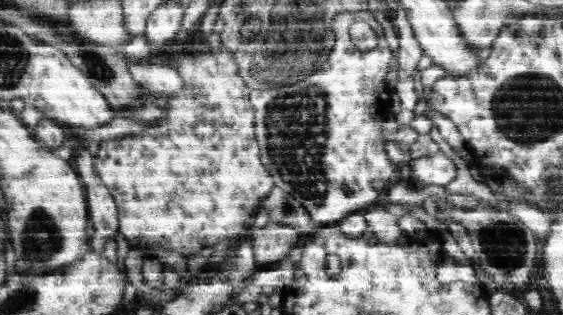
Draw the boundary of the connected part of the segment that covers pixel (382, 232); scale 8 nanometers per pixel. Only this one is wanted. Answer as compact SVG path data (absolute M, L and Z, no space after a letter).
M384 202L377 203L372 210L368 210L366 214L366 222L368 228L372 232L374 239L378 242L387 244L395 244L400 236L408 236L402 227L398 226L398 219L395 215L386 214Z

